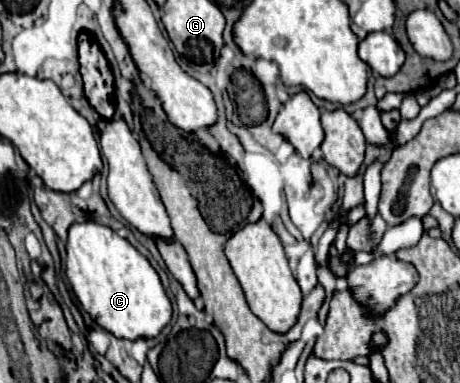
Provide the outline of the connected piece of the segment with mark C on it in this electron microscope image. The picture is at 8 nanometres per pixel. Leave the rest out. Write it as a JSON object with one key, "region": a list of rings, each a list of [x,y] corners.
{"region":[[[95,221],[73,223],[67,238],[67,277],[83,309],[121,339],[157,337],[171,319],[171,301],[151,263],[113,229]]]}

